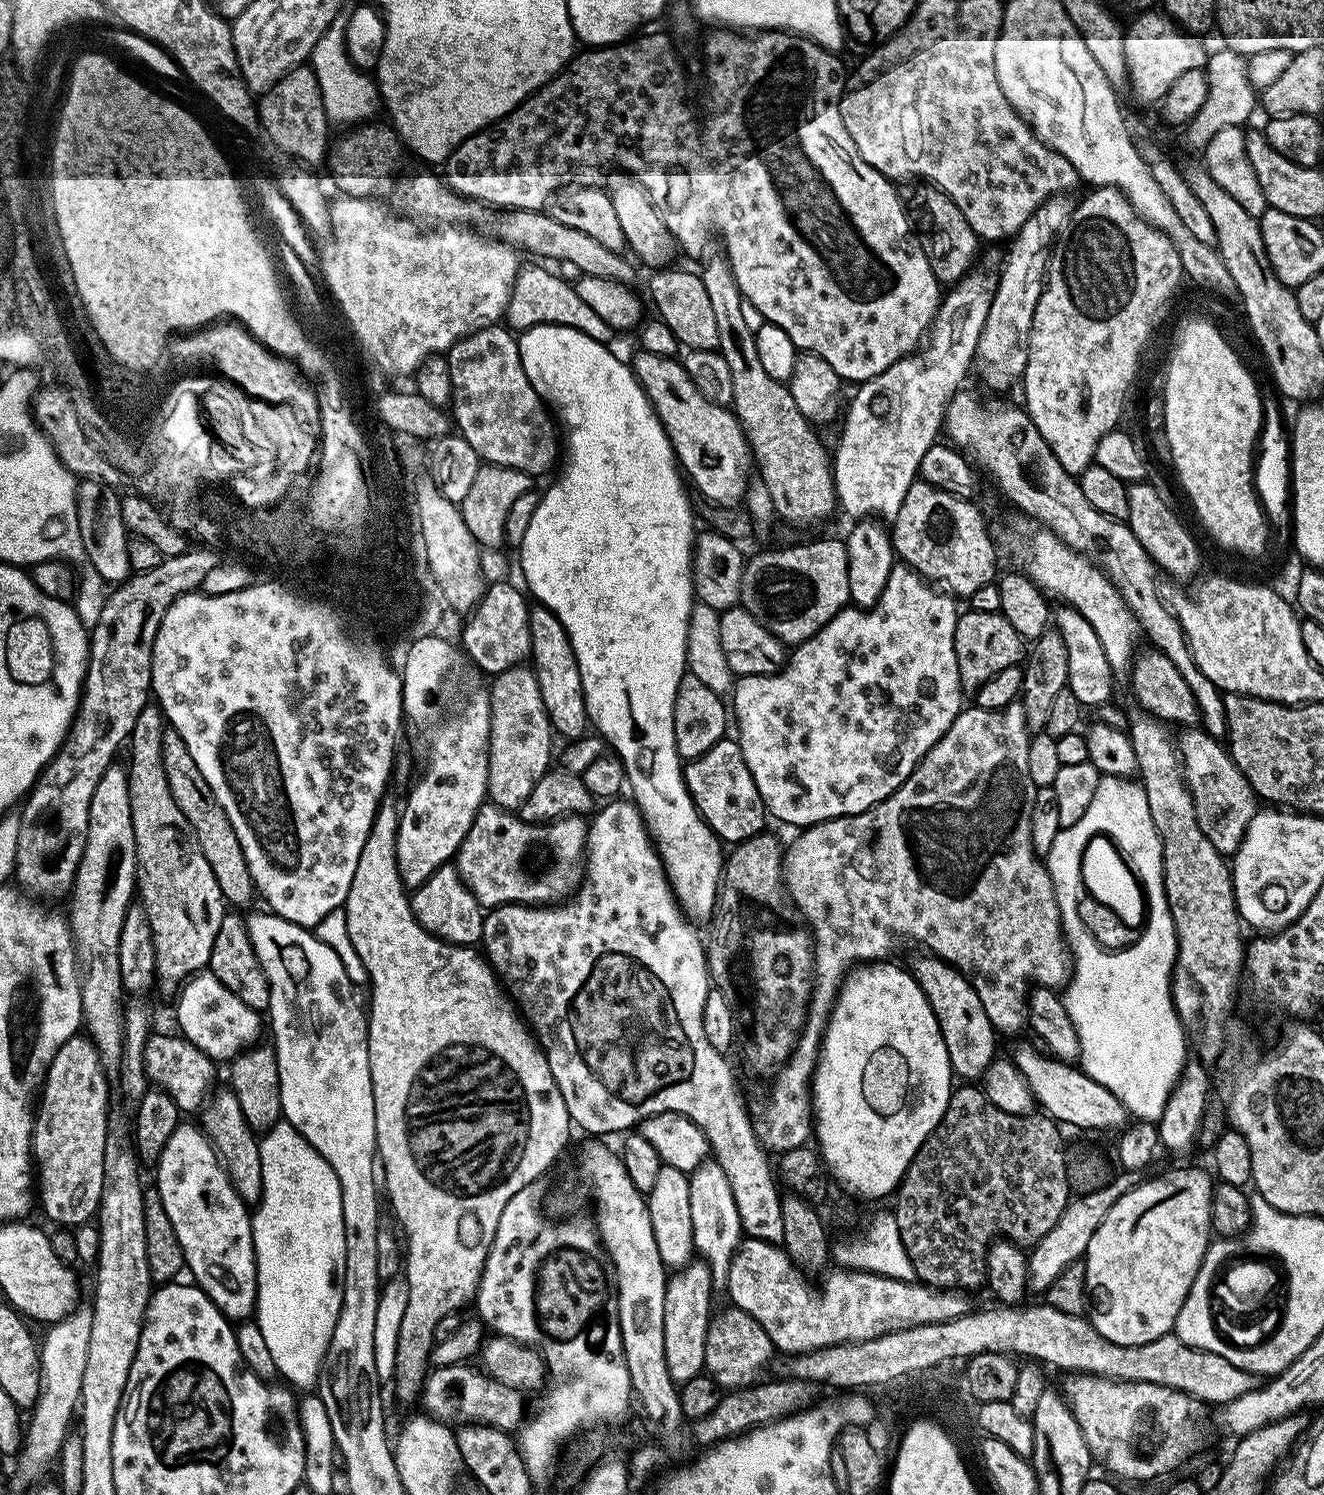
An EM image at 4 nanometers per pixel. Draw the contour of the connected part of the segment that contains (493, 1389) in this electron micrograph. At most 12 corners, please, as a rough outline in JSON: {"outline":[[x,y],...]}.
{"outline":[[467,1362],[431,1369],[419,1403],[433,1420],[526,1419],[525,1393]]}

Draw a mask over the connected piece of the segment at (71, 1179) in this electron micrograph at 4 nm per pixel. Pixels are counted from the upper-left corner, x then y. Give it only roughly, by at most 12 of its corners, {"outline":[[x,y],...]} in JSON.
{"outline":[[87,1035],[54,1054],[32,1121],[38,1204],[97,1215],[109,1073]]}

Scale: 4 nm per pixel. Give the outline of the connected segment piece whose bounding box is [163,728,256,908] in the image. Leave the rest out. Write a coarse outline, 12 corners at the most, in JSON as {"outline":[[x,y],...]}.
{"outline":[[174,729],[163,769],[225,901],[255,897],[237,832]]}

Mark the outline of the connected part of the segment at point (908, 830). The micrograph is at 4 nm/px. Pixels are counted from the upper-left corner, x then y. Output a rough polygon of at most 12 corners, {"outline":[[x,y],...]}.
{"outline":[[1023,703],[965,707],[894,794],[811,824],[814,945],[756,1137],[813,1139],[846,973],[900,940],[997,1033],[1067,985]]}

